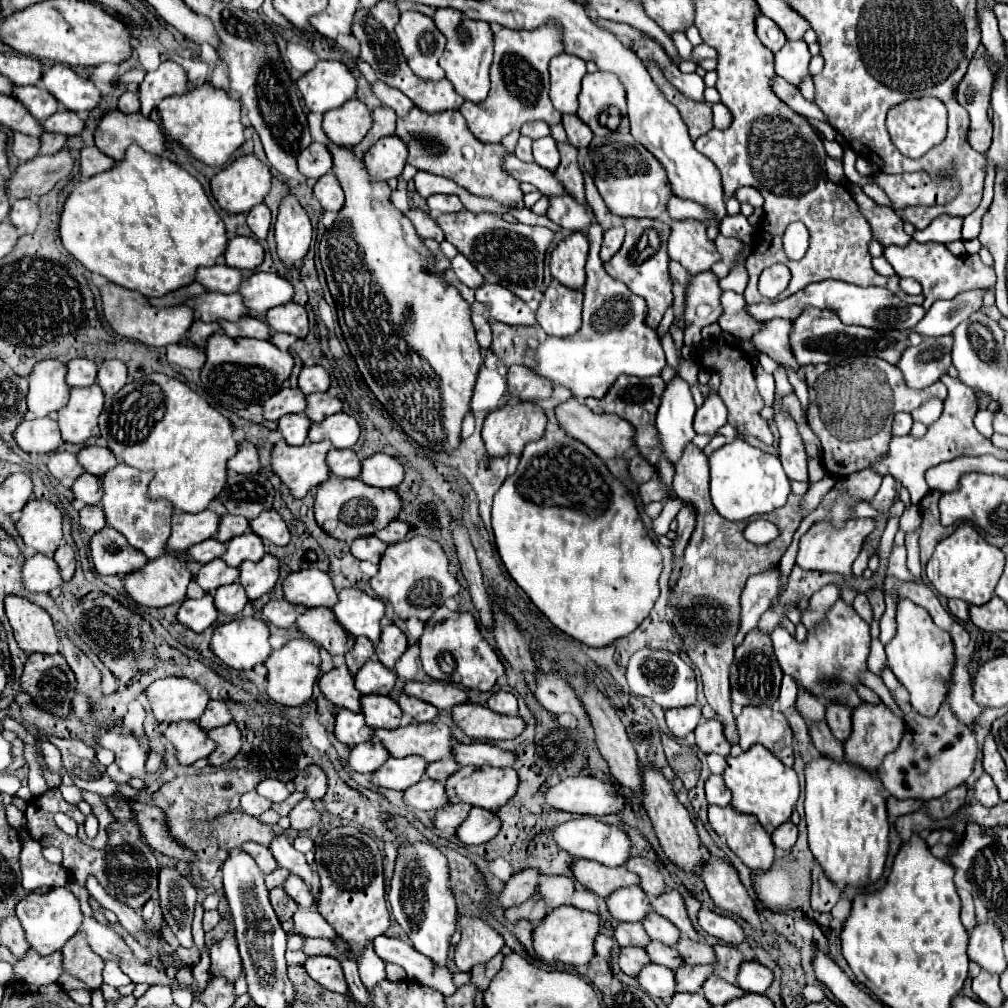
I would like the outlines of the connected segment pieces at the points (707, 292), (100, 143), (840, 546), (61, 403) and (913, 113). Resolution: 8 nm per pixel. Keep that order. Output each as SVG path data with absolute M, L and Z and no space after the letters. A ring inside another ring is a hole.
M702 272L692 278L686 290L686 332L684 344L694 346L698 344L700 330L708 324L714 324L720 318L720 296L722 288L718 286L718 276L714 272Z
M118 110L106 114L94 134L98 150L114 160L122 160L130 144L142 146L150 154L164 154L168 142L156 122L140 114L120 114Z
M854 518L848 520L842 528L836 528L832 524L820 522L814 524L800 540L800 550L796 564L804 570L820 570L820 572L838 572L844 576L852 574L852 562L858 558L864 538L874 530L874 520L872 518Z
M44 360L34 366L28 390L28 410L34 416L48 416L68 404L70 386L64 380L66 370L66 364L60 360Z
M922 96L922 98L910 98L894 108L890 108L886 118L886 130L890 134L892 144L908 158L920 158L924 152L932 150L936 144L940 144L946 136L946 108L938 98ZM932 104L936 104L936 112L932 112Z

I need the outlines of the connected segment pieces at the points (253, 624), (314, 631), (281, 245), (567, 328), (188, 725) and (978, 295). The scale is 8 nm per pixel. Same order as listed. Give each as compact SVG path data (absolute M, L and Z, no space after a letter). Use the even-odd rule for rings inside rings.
M254 616L234 618L214 630L210 648L224 664L236 670L252 670L270 656L268 638L270 630L264 620Z
M326 606L310 608L306 614L300 616L300 620L296 620L296 626L312 642L326 648L332 656L336 654L344 656L346 652L352 650L352 644L356 638L348 636L348 632L344 632L344 628L340 628L340 624L336 624L334 618L336 616L332 616L332 610Z
M292 194L284 196L280 202L274 236L278 244L278 256L288 266L300 262L310 248L312 224L306 210Z
M554 282L544 292L544 298L536 312L536 320L548 336L572 336L580 330L580 312L582 292Z
M182 720L176 724L166 724L162 732L178 750L180 764L194 764L216 750L216 742L208 738L208 732L204 732L198 722Z
M976 288L960 292L952 300L938 300L912 330L920 332L922 336L934 336L934 338L950 334L960 322L968 320L972 312L982 308L984 294L986 294L984 288Z

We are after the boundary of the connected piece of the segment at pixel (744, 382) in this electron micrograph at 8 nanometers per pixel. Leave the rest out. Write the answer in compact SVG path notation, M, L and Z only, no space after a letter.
M714 342L702 348L702 366L708 370L718 370L722 374L722 384L720 384L720 398L724 400L728 408L728 424L732 424L740 436L756 436L764 444L772 444L772 432L766 424L764 418L760 418L760 410L764 406L762 396L758 394L756 380L754 380L754 368L752 360L748 358L746 352L742 352L738 346L728 346L724 342Z

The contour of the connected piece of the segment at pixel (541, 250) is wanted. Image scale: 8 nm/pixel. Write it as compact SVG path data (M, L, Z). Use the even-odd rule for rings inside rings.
M470 210L450 212L436 216L438 226L444 230L446 240L454 244L486 278L486 282L502 284L516 292L518 298L530 302L536 290L542 288L544 280L544 256L554 240L554 232L542 226L528 226L520 222L506 222L494 212L478 212L472 214Z

